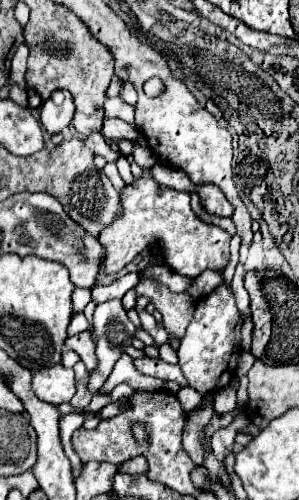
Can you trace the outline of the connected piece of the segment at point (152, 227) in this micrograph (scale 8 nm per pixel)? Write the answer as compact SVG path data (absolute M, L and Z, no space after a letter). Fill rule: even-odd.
M142 178L134 186L124 188L122 208L122 216L100 234L100 242L106 252L106 274L120 272L144 248L152 248L152 252L156 252L158 246L166 266L172 266L182 276L196 278L206 268L224 270L228 266L230 234L196 218L190 208L190 192L178 192L158 184L154 178Z

